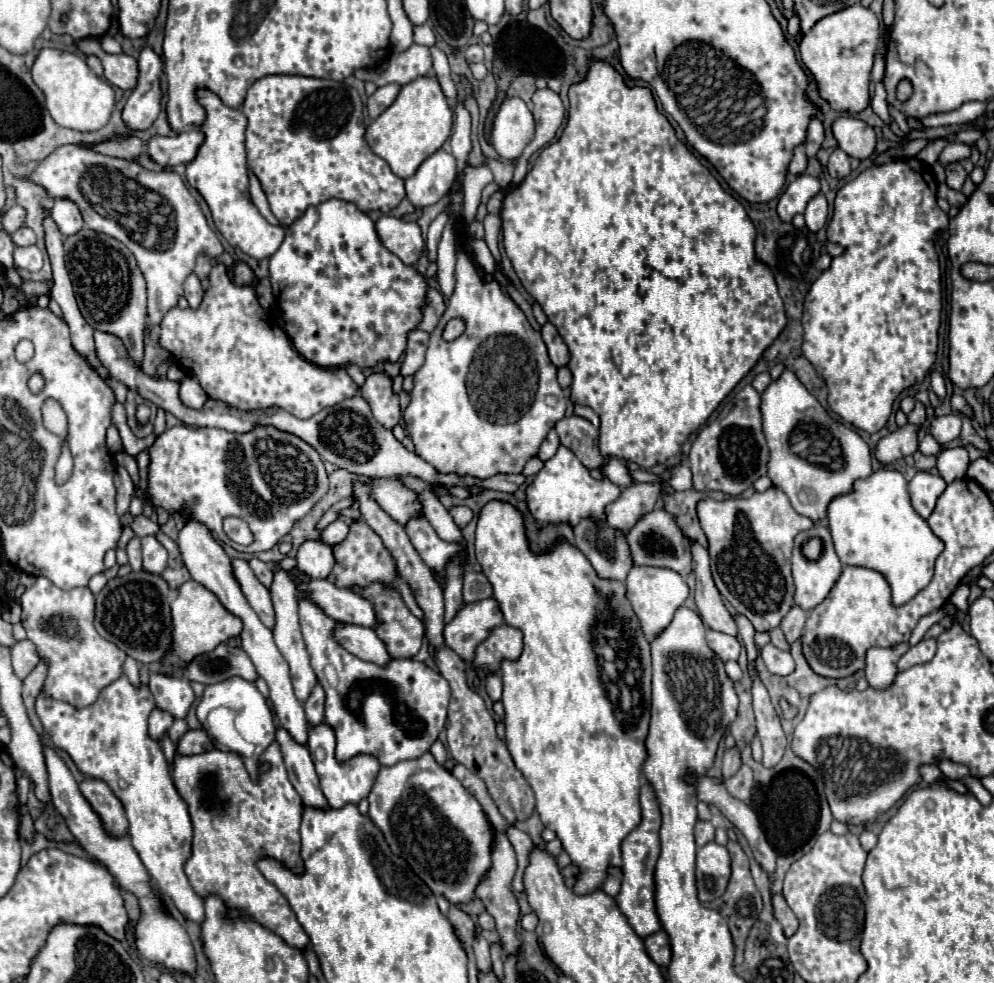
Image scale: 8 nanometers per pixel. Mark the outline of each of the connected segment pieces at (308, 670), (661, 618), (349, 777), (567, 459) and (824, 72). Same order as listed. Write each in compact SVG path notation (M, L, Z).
M282 568L274 570L274 580L272 580L272 586L270 586L270 598L272 598L272 604L274 604L274 612L276 612L276 626L272 630L274 642L280 650L280 654L286 658L288 666L290 666L290 676L292 676L296 698L300 702L306 702L306 698L310 696L310 692L316 684L316 674L312 670L306 644L300 636L300 622L298 622L298 612L296 612L296 586L294 586L294 580L290 578L290 572L286 572Z
M634 566L628 572L626 588L628 588L628 600L632 602L632 608L640 618L648 640L652 640L656 632L662 632L670 624L676 608L680 608L688 596L688 586L678 572L672 572L670 568L656 568L656 566Z
M322 722L318 726L308 726L308 750L312 754L312 760L314 760L318 778L320 778L320 788L328 800L328 806L342 808L348 802L358 804L372 790L374 778L380 770L380 762L370 754L358 754L340 764L334 756L334 748L336 748L336 736L334 736L334 730L326 722Z
M560 446L556 456L544 462L544 468L536 474L534 482L528 486L526 496L528 496L528 508L536 518L538 526L544 526L548 522L554 524L568 522L574 526L584 516L594 516L598 520L604 520L604 506L620 496L620 488L616 488L616 484L612 484L606 478L594 480L590 472L580 464L580 460L574 456L574 452Z
M854 4L852 8L844 8L818 20L810 32L800 40L800 56L804 66L812 72L818 82L818 92L836 112L858 114L870 104L870 72L876 58L880 42L880 22L862 4Z

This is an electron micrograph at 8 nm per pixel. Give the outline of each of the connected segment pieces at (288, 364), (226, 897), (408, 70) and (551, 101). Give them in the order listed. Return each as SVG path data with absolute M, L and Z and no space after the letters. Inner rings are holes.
M214 264L214 266L212 266L212 272L210 272L210 286L208 286L208 290L204 292L202 304L200 304L198 308L186 308L186 310L182 310L182 308L172 308L172 310L166 312L166 316L162 318L160 328L162 328L162 332L160 332L158 344L160 344L164 350L168 350L170 356L172 356L174 360L180 360L180 366L184 366L184 370L186 370L188 374L192 374L192 376L198 378L200 386L206 390L206 394L208 394L210 398L214 398L214 400L232 404L234 408L240 408L240 410L244 410L244 412L266 410L266 408L270 408L270 406L278 406L278 408L284 408L286 412L290 412L290 414L296 416L296 418L310 418L310 416L318 414L322 408L328 408L330 404L338 404L338 402L342 402L342 400L346 400L346 398L352 398L352 396L356 396L356 392L358 392L358 384L346 374L346 370L342 370L342 368L332 368L332 370L330 370L330 368L314 366L312 362L308 362L306 358L302 358L302 356L298 354L298 350L292 346L292 342L290 342L290 338L286 336L286 332L284 332L280 326L276 326L274 322L270 322L268 312L266 312L266 310L260 306L260 302L256 300L256 290L254 290L252 286L238 286L238 284L234 284L234 280L232 280L232 276L230 276L230 268L224 266L224 264Z
M276 742L264 750L260 762L270 762L270 770L260 772L258 782L252 782L236 752L208 750L192 756L174 754L172 778L178 794L188 804L194 826L192 854L186 860L184 870L198 896L204 898L206 894L218 894L230 908L232 916L246 912L278 934L286 944L302 950L308 946L304 928L288 900L256 868L256 860L260 856L272 856L294 872L302 872L298 830L304 806L288 780L282 752Z
M412 44L408 50L400 54L392 54L390 66L386 68L384 74L376 74L374 70L356 70L354 76L360 80L372 80L376 86L386 86L386 84L402 86L422 74L428 74L430 70L432 70L432 60L428 46Z
M536 90L532 96L532 114L536 120L536 136L534 140L528 144L528 148L524 148L524 154L518 159L516 164L516 174L514 174L514 182L522 182L526 176L526 168L528 168L528 158L532 152L536 152L538 148L546 146L558 132L562 120L564 120L564 106L560 96L550 90Z

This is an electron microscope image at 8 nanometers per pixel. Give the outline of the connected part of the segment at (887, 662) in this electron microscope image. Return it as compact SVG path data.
M898 644L896 648L872 648L866 656L866 680L874 690L886 690L896 680L896 662L908 650L908 644Z

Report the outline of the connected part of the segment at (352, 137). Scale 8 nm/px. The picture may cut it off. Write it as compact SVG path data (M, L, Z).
M296 74L266 76L248 88L242 112L248 118L248 168L258 176L272 214L282 226L296 222L308 206L322 204L330 198L352 202L362 212L378 210L382 214L388 214L404 198L404 180L394 176L388 162L376 156L364 138L366 126L362 122L362 100L348 84Z

